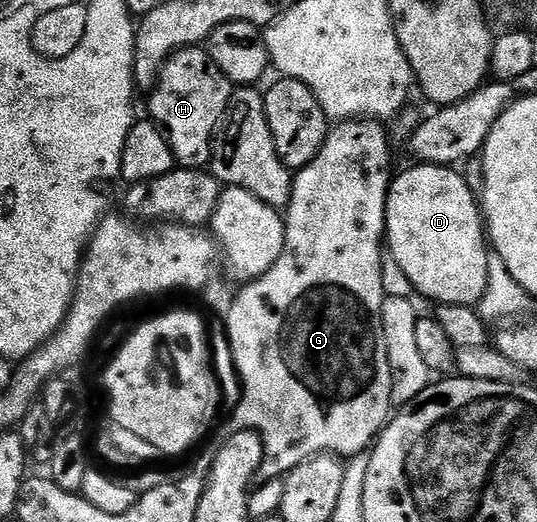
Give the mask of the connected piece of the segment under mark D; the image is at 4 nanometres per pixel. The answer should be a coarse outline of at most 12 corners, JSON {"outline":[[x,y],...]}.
{"outline":[[462,172],[387,193],[389,257],[423,297],[478,306],[489,241]]}

